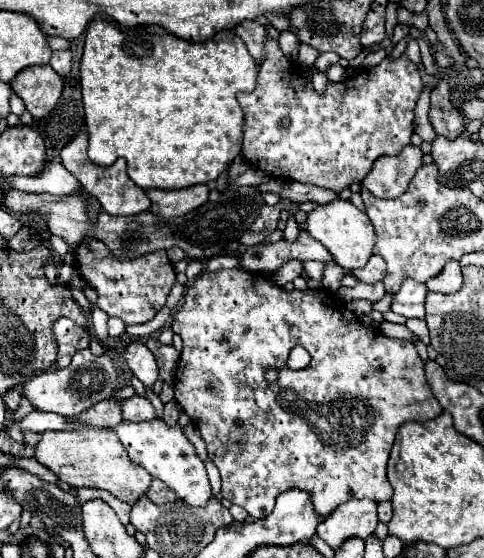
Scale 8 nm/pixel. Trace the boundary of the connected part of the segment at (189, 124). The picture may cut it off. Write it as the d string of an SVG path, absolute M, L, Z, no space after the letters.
M94 18L86 30L86 44L84 44L84 54L80 61L80 84L82 84L82 102L84 102L84 116L86 116L86 126L88 126L88 136L90 136L90 146L88 146L88 156L92 162L100 166L110 166L114 164L116 158L124 158L128 162L128 176L136 186L142 190L150 188L162 188L162 190L174 190L174 188L188 188L196 184L206 184L210 180L216 180L228 164L242 152L242 124L244 124L244 112L236 100L238 92L250 92L256 88L256 62L252 62L252 56L248 54L244 42L236 38L232 32L220 32L208 42L186 42L180 40L166 30L158 26L142 26L136 32L124 32L116 28L114 24Z

